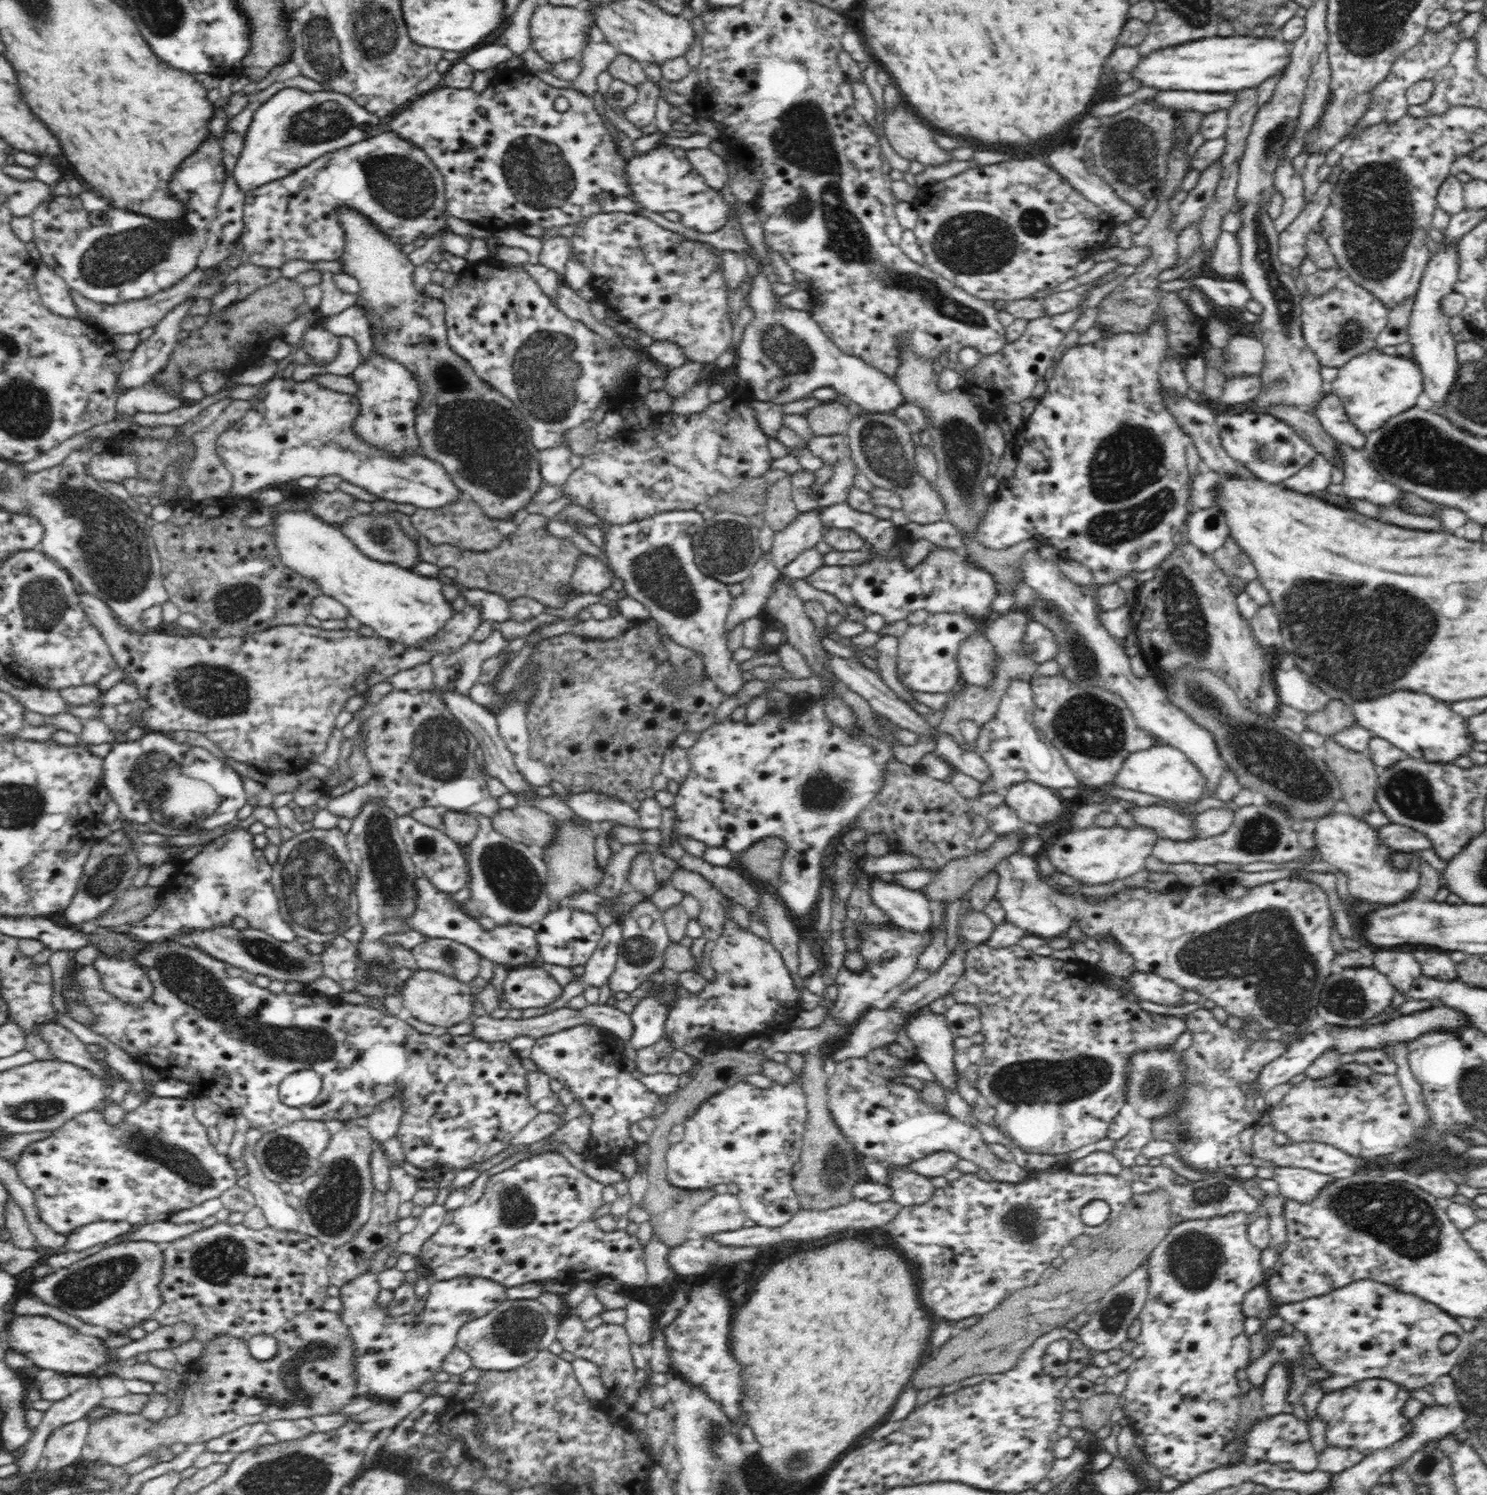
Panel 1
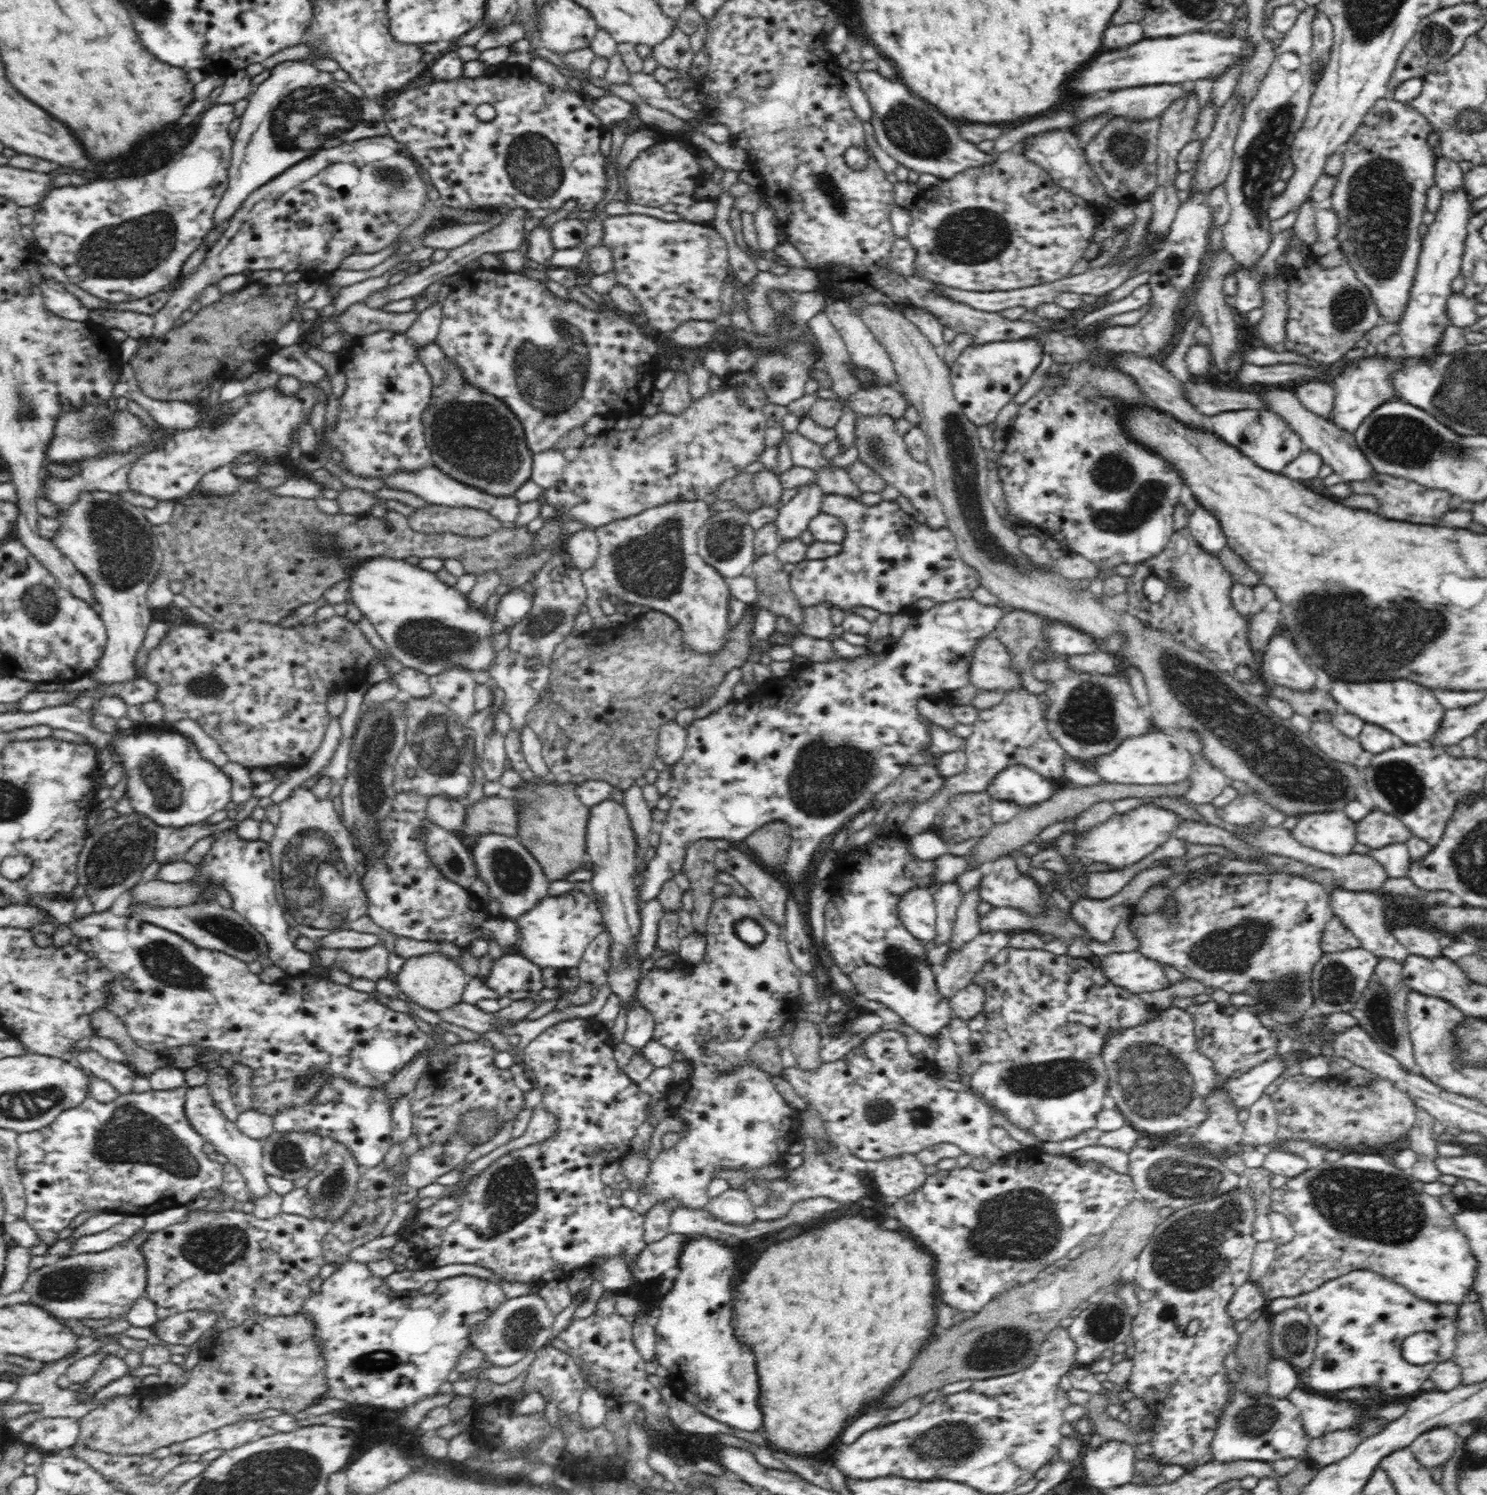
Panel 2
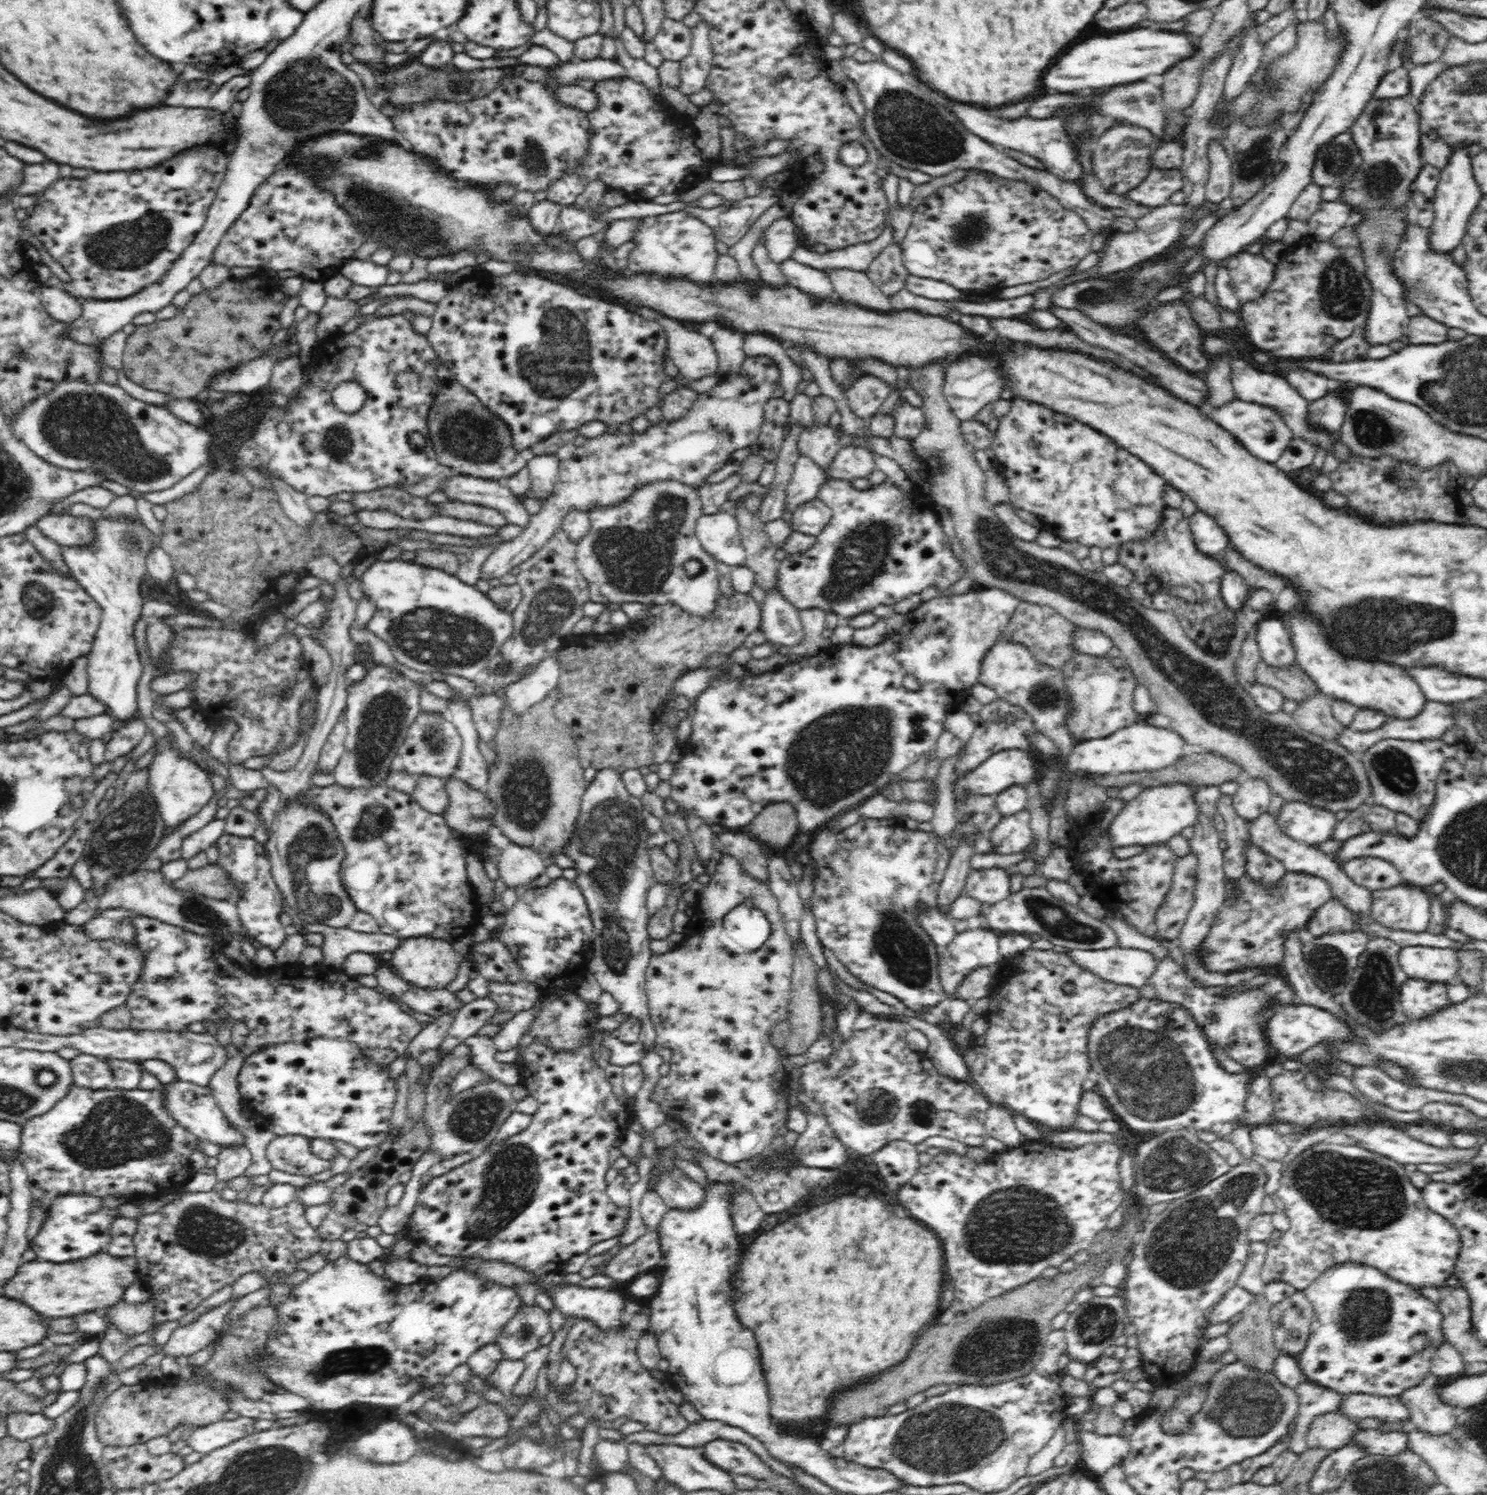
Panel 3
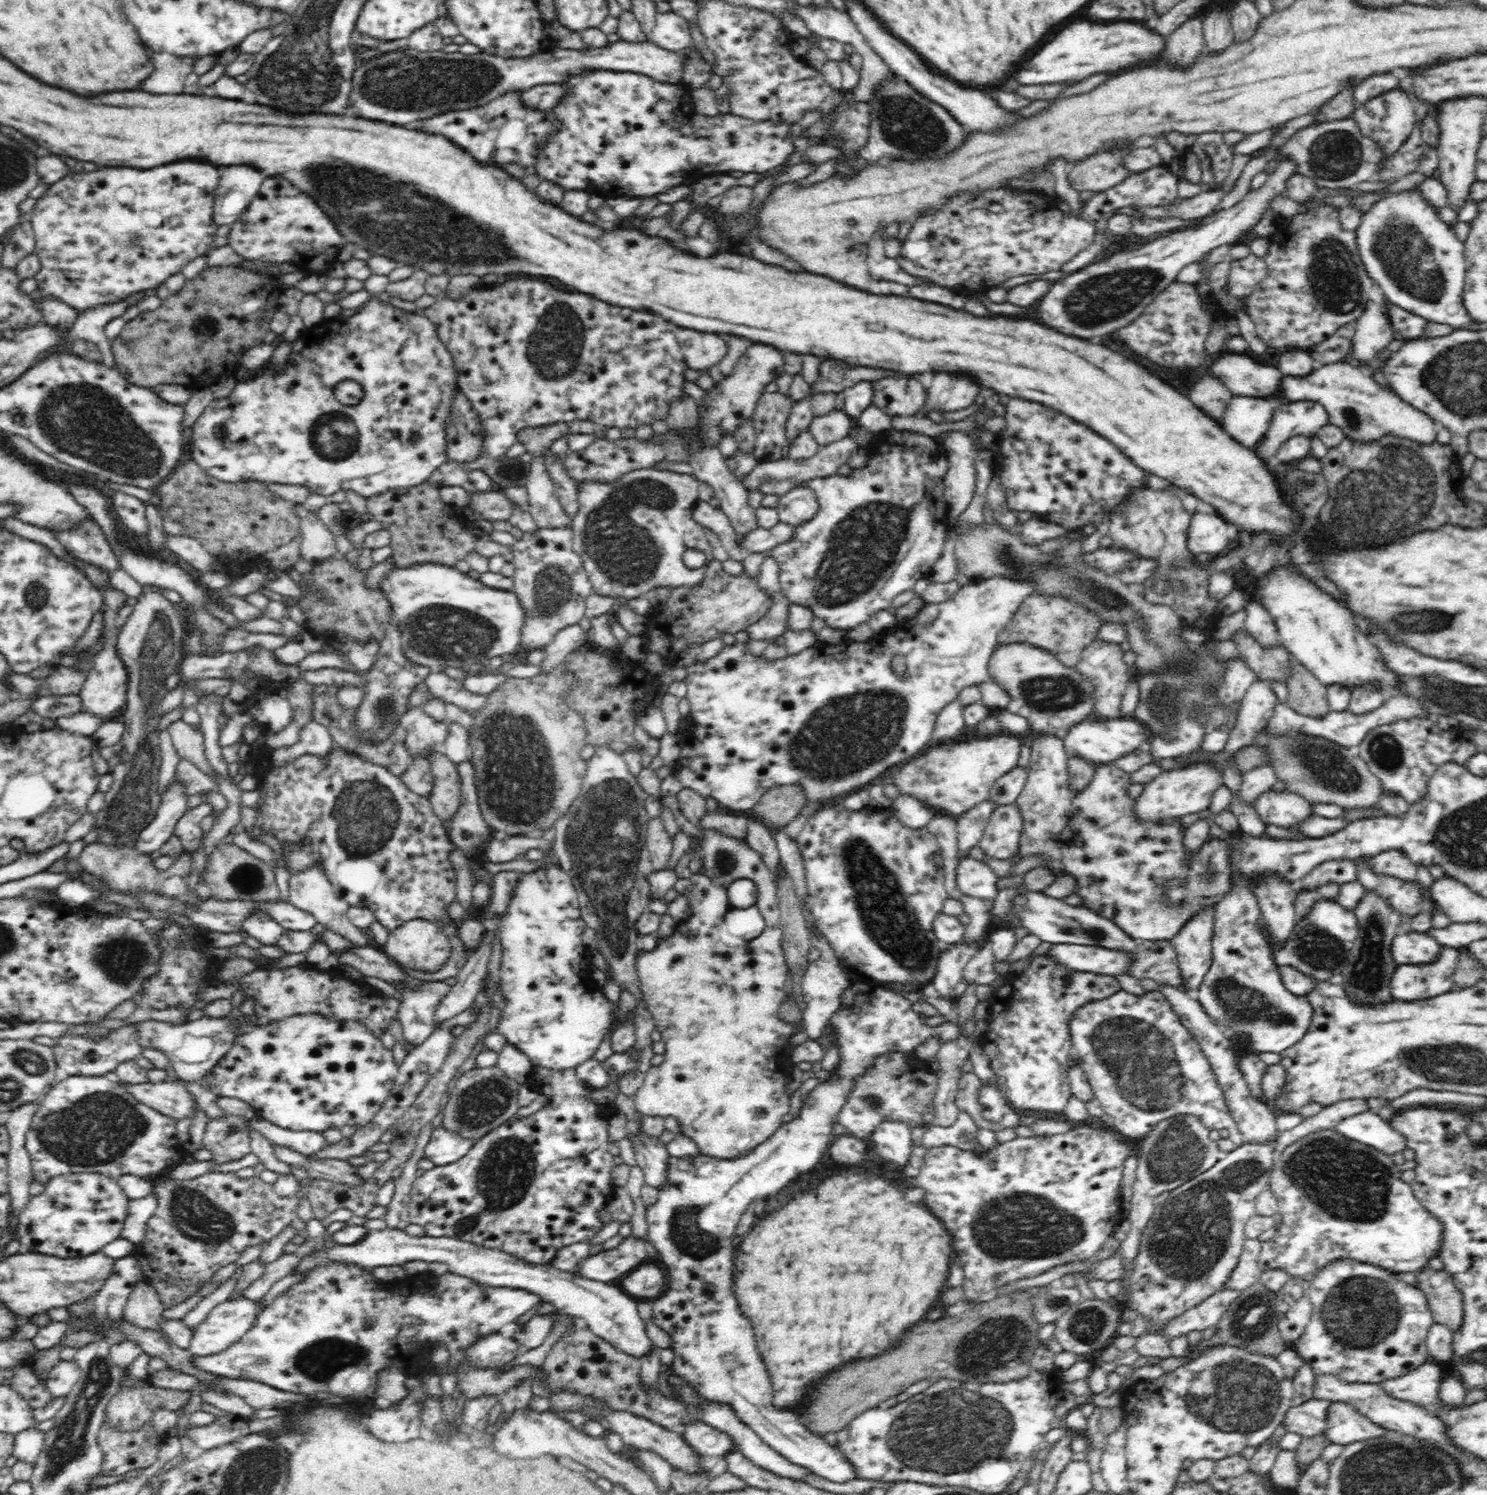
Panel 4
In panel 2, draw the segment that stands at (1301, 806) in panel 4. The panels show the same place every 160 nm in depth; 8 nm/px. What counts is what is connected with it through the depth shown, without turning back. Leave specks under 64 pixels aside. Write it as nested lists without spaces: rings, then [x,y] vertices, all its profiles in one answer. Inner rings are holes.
[[[1344,811],[1314,812],[1298,817],[1297,825],[1290,831],[1304,846],[1321,850],[1336,856],[1354,853],[1356,839],[1356,822],[1352,821]]]

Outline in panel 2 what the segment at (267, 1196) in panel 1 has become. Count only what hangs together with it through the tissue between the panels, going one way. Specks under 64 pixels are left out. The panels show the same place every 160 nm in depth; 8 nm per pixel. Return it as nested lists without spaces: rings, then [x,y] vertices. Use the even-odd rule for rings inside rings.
[[[205,1085],[187,1087],[184,1110],[188,1121],[196,1129],[196,1132],[202,1135],[206,1142],[213,1144],[216,1152],[227,1157],[231,1164],[236,1165],[240,1169],[248,1188],[251,1190],[251,1194],[256,1199],[268,1196],[271,1189],[266,1181],[266,1171],[262,1168],[261,1141],[246,1136],[236,1123],[226,1119],[222,1110],[214,1103],[214,1099],[212,1099],[210,1091]]]

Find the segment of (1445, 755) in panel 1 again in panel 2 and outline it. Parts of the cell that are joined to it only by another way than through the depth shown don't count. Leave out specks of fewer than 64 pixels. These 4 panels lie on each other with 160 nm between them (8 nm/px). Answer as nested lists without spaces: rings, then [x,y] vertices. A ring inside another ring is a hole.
[[[1402,678],[1392,682],[1368,683],[1331,680],[1330,694],[1341,710],[1359,716],[1364,722],[1385,728],[1402,739],[1403,744],[1429,746],[1427,743],[1432,740],[1444,718],[1445,708],[1438,704],[1431,689]]]

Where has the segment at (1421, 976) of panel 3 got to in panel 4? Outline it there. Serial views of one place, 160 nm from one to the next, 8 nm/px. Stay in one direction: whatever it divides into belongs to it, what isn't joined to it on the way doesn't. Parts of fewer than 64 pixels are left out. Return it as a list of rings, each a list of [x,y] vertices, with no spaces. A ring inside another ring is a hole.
[[[1400,932],[1391,945],[1391,956],[1397,964],[1430,964],[1443,950],[1433,937],[1424,932]]]

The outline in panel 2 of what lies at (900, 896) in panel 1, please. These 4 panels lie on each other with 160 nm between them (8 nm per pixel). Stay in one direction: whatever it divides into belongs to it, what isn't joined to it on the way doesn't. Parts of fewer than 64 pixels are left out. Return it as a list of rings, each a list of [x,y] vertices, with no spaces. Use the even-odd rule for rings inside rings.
[[[914,888],[906,892],[898,902],[898,915],[902,925],[918,940],[932,942],[936,938],[937,913],[933,890]]]

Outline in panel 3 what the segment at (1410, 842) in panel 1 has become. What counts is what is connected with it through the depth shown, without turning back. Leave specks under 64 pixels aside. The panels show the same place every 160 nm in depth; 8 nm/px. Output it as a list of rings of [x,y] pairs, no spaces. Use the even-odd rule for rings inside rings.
[[[1374,802],[1364,803],[1358,806],[1358,808],[1349,811],[1347,817],[1336,824],[1336,828],[1332,832],[1332,838],[1344,841],[1364,832],[1396,832],[1395,826],[1396,813],[1393,810],[1377,805]]]

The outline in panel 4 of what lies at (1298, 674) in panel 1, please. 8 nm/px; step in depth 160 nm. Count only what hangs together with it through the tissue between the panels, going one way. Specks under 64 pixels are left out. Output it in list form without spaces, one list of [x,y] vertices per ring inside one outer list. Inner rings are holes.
[[[1258,600],[1246,602],[1246,604],[1244,629],[1264,648],[1276,648],[1280,642],[1272,615]]]

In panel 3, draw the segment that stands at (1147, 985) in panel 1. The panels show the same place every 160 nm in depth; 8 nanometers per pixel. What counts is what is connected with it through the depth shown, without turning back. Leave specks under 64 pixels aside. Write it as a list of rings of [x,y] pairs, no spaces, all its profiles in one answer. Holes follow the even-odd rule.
[[[1106,948],[1103,950],[1068,950],[1079,967],[1093,972],[1104,980],[1140,988],[1149,984],[1158,961],[1146,950],[1136,948]]]

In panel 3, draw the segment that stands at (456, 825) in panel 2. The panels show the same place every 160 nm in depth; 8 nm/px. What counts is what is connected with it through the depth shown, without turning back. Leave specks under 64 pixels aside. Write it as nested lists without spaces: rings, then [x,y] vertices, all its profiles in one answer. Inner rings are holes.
[[[420,776],[411,796],[422,808],[434,814],[443,815],[448,808],[448,793],[442,778]]]

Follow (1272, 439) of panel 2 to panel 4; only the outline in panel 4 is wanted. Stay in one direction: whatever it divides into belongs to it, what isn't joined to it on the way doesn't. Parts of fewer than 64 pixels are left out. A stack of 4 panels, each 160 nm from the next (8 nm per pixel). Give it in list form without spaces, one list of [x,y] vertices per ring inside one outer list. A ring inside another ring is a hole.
[[[1234,396],[1223,412],[1222,428],[1239,444],[1254,449],[1266,437],[1274,417],[1274,412],[1281,406],[1275,399],[1262,399],[1246,396]]]

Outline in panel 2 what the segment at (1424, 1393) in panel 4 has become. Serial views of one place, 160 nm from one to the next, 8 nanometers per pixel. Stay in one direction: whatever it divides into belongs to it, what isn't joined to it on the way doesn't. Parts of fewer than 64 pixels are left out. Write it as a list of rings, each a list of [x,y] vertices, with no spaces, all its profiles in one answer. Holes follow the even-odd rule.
[[[1441,1427],[1420,1434],[1409,1447],[1415,1459],[1428,1470],[1432,1470],[1452,1458],[1461,1447],[1461,1440],[1455,1427]]]

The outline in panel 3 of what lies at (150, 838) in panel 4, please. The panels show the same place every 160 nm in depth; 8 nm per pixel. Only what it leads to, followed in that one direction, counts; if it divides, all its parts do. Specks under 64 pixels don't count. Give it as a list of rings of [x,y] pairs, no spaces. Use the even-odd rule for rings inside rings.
[[[166,735],[159,739],[159,749],[153,761],[147,766],[148,792],[152,793],[157,802],[158,812],[165,822],[163,833],[171,831],[174,827],[188,820],[190,816],[198,814],[214,796],[214,788],[210,783],[207,771],[196,762],[188,758],[176,749],[176,741],[173,735]]]

